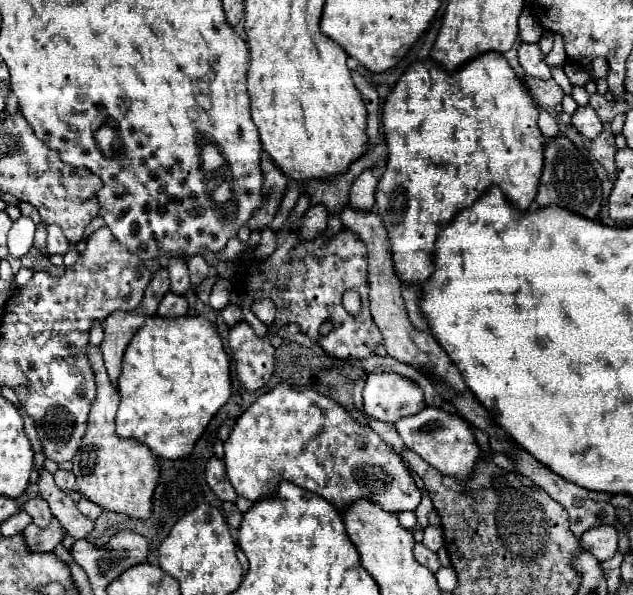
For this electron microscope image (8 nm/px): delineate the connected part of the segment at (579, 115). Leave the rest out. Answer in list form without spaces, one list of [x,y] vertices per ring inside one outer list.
[[[578,107],[572,115],[572,125],[588,139],[594,139],[602,131],[600,117],[594,113],[592,107]]]

